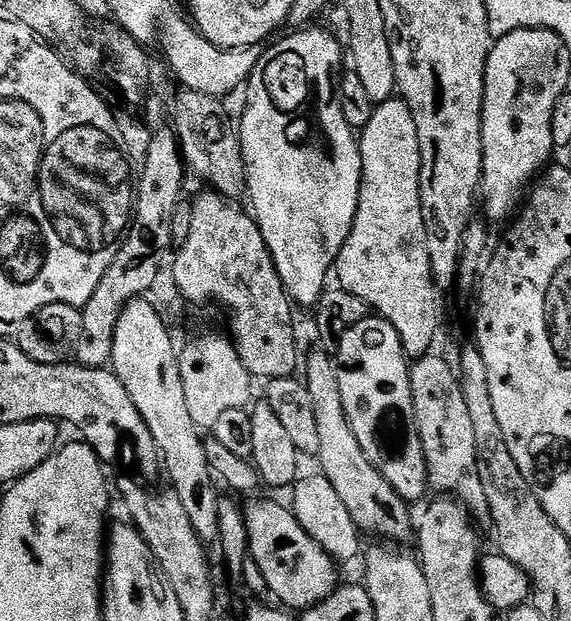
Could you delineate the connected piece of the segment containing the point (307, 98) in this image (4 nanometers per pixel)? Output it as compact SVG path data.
M312 26L304 27L302 30L295 30L295 33L292 36L287 36L284 40L279 40L275 45L272 46L268 52L264 51L262 55L260 55L259 61L256 62L254 70L251 72L251 79L249 83L246 85L245 91L247 91L247 105L243 108L243 117L240 118L239 124L237 123L237 135L239 138L239 150L243 154L243 163L245 165L245 171L247 173L247 187L245 189L246 195L249 197L251 195L251 205L249 205L250 211L253 213L256 224L259 225L259 233L262 234L263 240L267 244L267 249L269 250L269 254L273 258L273 262L275 263L275 269L277 270L277 274L281 282L283 283L283 288L287 292L288 297L292 301L295 300L299 304L304 304L308 310L314 309L316 305L318 305L319 297L323 295L325 289L328 287L327 284L327 272L332 271L333 265L336 260L339 259L339 251L343 248L343 243L347 241L347 236L351 233L351 224L355 220L355 211L357 210L357 202L359 201L359 179L361 178L361 174L363 171L361 170L361 154L359 153L359 141L357 139L356 133L353 131L351 133L351 128L347 125L347 120L343 117L343 112L338 108L337 105L331 104L331 101L334 100L335 96L335 80L331 75L335 72L335 63L339 60L339 48L341 52L341 44L334 40L333 37L330 36L327 32L322 32L319 28L311 28Z

